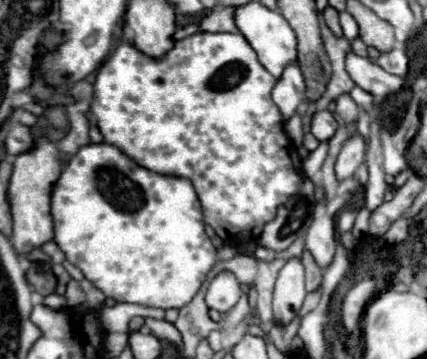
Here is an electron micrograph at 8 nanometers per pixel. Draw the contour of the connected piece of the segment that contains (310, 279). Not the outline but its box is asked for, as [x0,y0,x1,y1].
[302,251,322,291]

